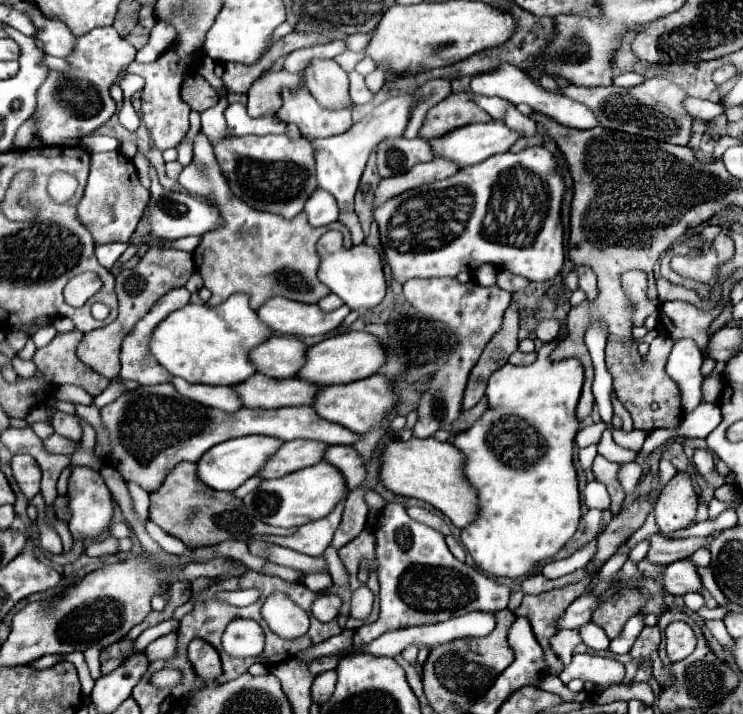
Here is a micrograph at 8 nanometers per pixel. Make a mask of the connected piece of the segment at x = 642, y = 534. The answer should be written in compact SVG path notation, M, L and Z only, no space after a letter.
M652 508L644 525L626 541L625 547L628 551L631 551L640 541L645 540L650 535L656 533L659 533L659 529L655 521L654 508Z

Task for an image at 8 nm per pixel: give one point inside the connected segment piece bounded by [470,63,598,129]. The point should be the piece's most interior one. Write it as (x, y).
(507, 81)

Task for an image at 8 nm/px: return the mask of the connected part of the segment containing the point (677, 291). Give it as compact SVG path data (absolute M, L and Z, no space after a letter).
M662 277L658 279L656 285L658 285L658 298L662 302L682 299L682 301L694 303L696 307L702 307L702 297L700 297L696 291L690 291L690 289L684 289L684 287L676 287L676 285Z

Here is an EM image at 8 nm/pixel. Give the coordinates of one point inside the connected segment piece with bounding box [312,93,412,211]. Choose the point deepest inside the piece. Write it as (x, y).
(340, 160)

